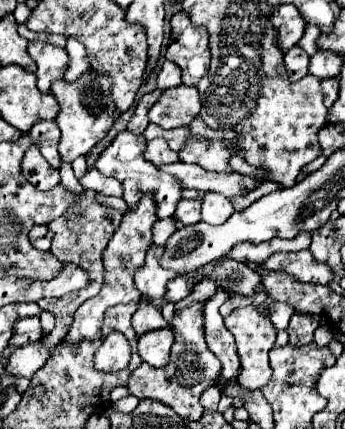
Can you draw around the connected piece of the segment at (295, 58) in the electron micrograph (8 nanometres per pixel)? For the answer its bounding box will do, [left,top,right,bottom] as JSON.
[285,47,309,81]

